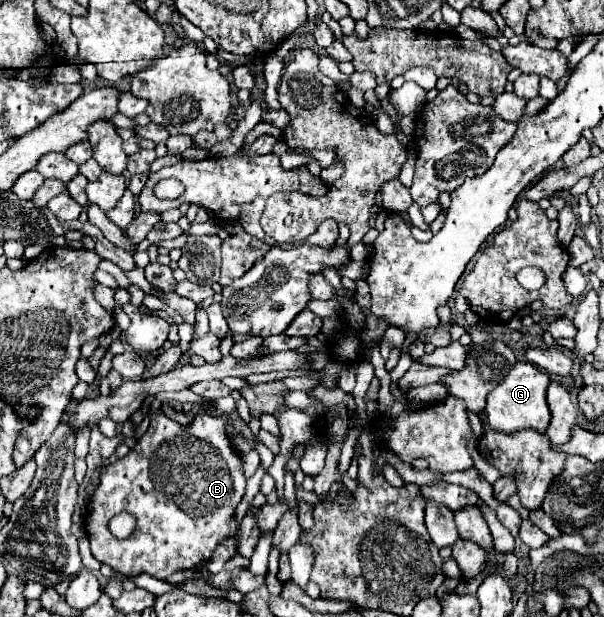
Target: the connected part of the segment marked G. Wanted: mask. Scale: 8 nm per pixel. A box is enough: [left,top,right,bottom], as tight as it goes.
[486,362,550,432]

